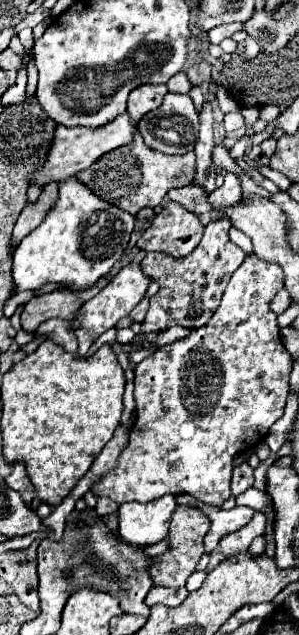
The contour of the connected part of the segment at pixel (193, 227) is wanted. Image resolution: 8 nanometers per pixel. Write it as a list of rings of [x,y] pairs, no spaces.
[[[169,202],[155,216],[153,224],[143,232],[137,246],[145,252],[165,252],[173,258],[183,258],[195,250],[203,236],[199,218],[177,202]]]

